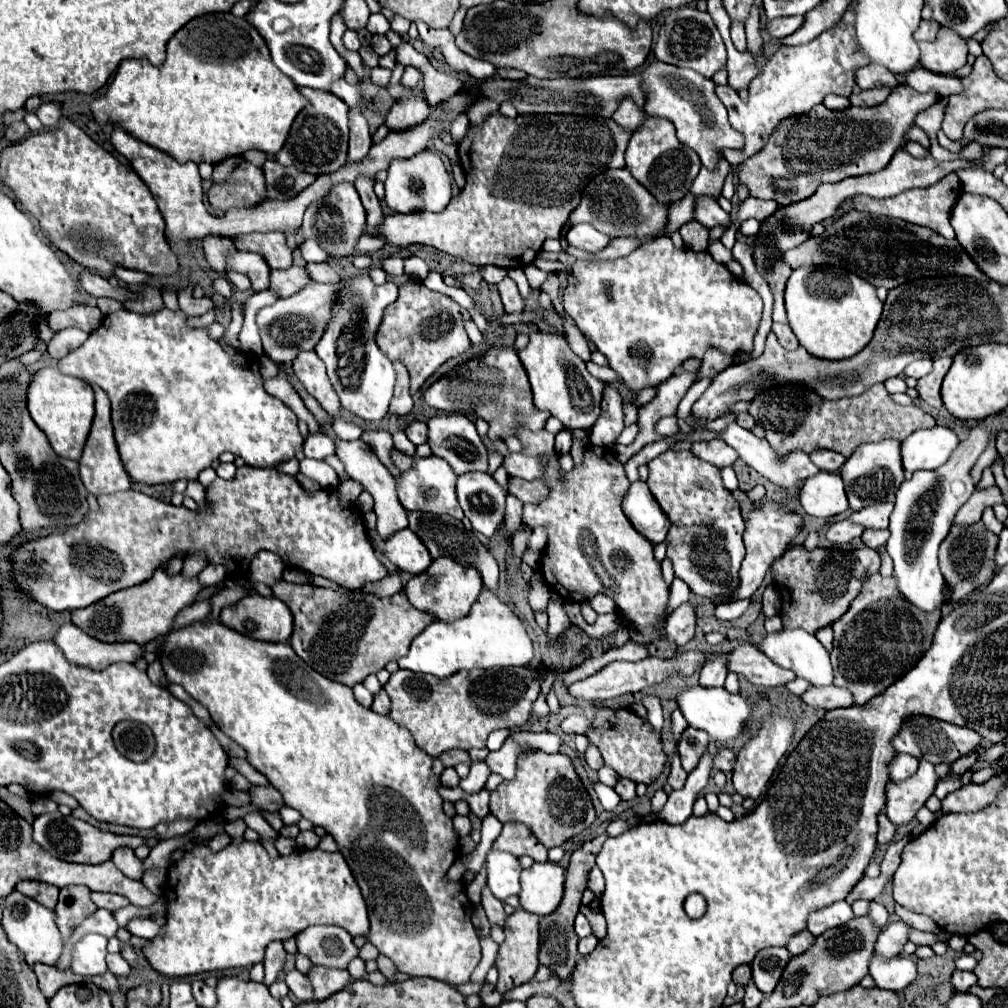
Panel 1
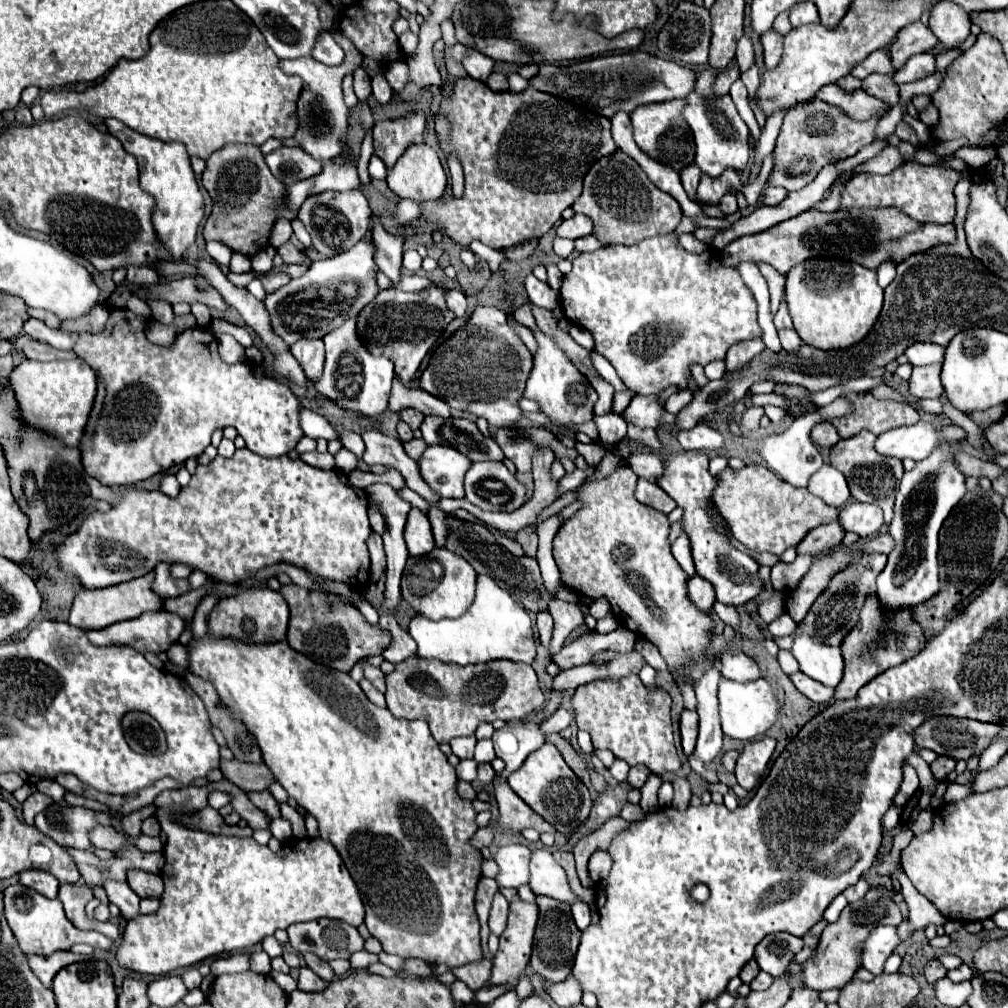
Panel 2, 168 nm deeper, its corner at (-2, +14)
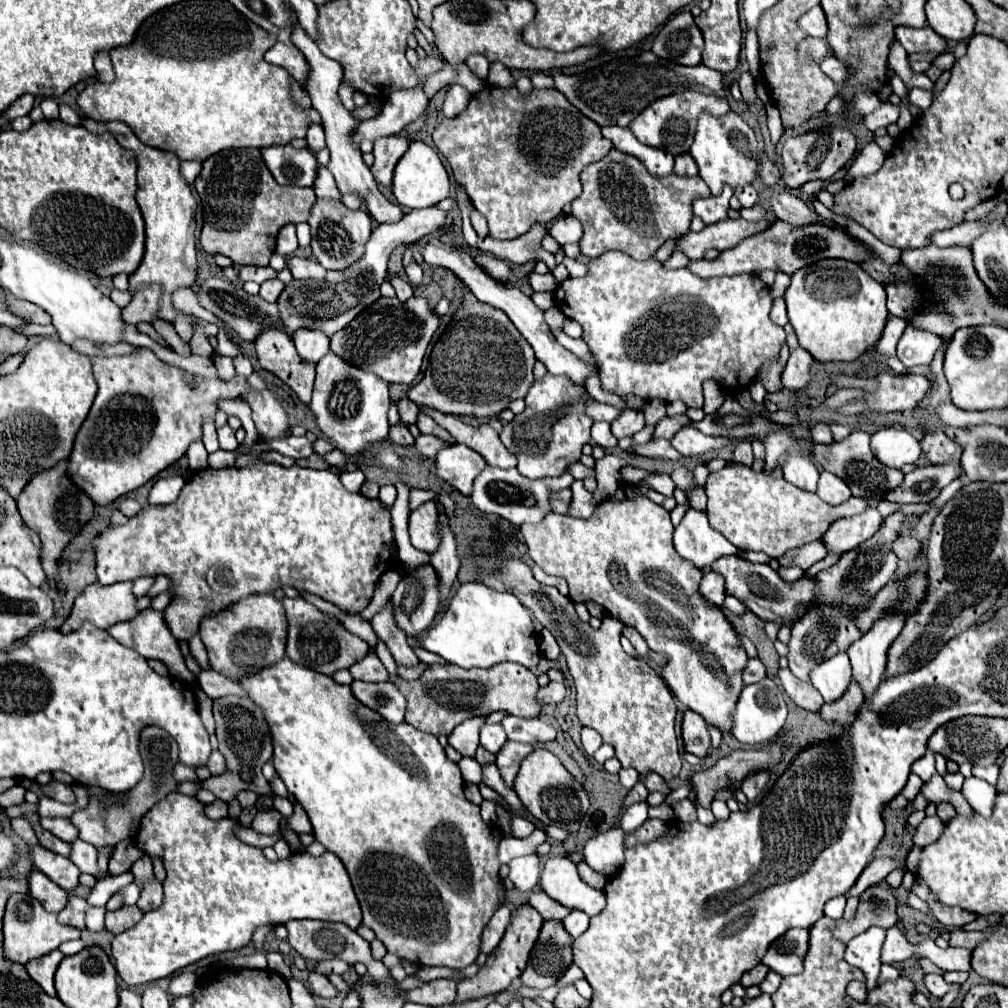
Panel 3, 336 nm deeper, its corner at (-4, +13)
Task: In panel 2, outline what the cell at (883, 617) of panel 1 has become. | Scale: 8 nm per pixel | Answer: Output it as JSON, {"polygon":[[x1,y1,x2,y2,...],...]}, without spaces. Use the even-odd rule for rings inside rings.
{"polygon":[[875,596,867,598,867,602,861,610,859,624,843,640,841,652,843,652,843,658,845,658,845,674,843,674,843,680,839,682,839,686,835,688,833,700,837,702,837,700,855,698,861,686,871,682,875,676,879,676,887,668,899,666,899,664,907,662,909,658,913,658,919,650,923,650,925,642,927,640,925,640,923,628,919,624,913,624,911,610,885,612,879,606,879,600]]}

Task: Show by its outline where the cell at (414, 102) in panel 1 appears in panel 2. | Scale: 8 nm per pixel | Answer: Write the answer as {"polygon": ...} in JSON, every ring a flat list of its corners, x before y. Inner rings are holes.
{"polygon":[[423,112,411,114,405,120,393,122,377,122,373,128,373,148,375,154,385,162,387,170,397,162,397,158,421,136,425,130,425,116]]}

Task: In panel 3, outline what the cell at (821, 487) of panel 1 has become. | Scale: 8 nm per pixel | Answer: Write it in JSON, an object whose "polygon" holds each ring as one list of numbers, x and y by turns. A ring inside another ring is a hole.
{"polygon":[[823,471,819,485,817,485,817,495,829,505,841,505,851,497,851,489,845,485,841,477,829,471]]}

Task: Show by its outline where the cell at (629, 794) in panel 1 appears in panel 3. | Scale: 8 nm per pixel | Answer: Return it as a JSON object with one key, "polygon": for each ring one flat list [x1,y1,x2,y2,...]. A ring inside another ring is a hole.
{"polygon":[[647,773,647,775,641,775,641,783,653,793,653,791,667,791,667,785,665,781,657,775,657,773]]}

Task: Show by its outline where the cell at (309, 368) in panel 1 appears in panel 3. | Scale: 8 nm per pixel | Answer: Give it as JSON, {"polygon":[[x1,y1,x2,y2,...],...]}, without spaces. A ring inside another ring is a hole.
{"polygon":[[299,329,293,335,297,353,309,361,309,363,319,363,321,357,329,351,329,337,325,337,323,331,309,331,309,329]]}

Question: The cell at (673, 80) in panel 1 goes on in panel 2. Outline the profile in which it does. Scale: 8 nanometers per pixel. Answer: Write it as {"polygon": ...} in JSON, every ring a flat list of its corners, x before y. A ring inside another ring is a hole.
{"polygon":[[701,72,697,76,697,88,687,96,687,108,683,110,683,118,693,130,695,138,695,164,703,170,703,174,711,178,719,178,723,170,743,170,749,162,751,154,751,136,747,124,741,120,731,96,715,96,711,86,715,76,711,72]]}

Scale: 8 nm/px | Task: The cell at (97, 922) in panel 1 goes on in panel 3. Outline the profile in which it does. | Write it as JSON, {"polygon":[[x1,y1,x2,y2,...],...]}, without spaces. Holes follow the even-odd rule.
{"polygon":[[89,907,87,917,85,917,87,929,91,929,91,931,101,931,101,929,105,927,105,913,107,913,105,907]]}

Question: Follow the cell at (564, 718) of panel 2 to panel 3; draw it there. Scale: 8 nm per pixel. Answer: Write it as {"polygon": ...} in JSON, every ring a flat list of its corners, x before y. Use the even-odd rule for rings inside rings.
{"polygon":[[507,715,501,721,507,739,509,741,519,741,519,743,545,743,545,741,553,741,557,737,557,731,553,725,537,719,521,719,521,717,513,717]]}

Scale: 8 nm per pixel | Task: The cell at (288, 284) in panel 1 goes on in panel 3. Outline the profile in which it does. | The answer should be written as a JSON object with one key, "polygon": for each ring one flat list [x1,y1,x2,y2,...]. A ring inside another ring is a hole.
{"polygon":[[275,277,275,279,269,279,269,281,265,281,265,283,261,285,261,291,259,291,259,295,261,295,265,301,269,301,269,303,275,303,281,291,283,291,283,283,281,283,281,281]]}

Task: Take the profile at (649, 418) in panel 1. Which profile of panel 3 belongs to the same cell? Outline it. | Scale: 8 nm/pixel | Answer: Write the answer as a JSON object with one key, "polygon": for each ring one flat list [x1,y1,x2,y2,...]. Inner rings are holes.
{"polygon":[[625,409,617,421,611,423,611,431,617,439,627,437,627,435,635,435,637,431,641,431,645,427,645,417,643,411,635,411,635,409]]}

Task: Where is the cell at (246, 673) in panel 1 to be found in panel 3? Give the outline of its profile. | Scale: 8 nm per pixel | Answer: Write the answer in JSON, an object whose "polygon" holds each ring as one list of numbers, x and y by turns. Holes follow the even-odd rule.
{"polygon":[[283,657,273,667,263,667,253,675,245,675,245,679,239,679,239,685,245,689,247,697,253,699,253,703,257,703,261,711,265,711,265,721,269,723,269,731,273,735,273,749,275,749,273,767,277,775,283,779,287,791,295,797,295,801,301,803,301,807,307,811,313,825,315,839,327,851,335,853,343,861,351,877,351,883,357,885,353,889,363,909,363,925,367,925,377,935,377,939,387,947,389,953,401,959,409,959,417,965,445,965,453,969,465,969,471,963,475,963,479,955,479,945,481,945,481,931,489,923,495,909,499,907,499,893,497,893,499,875,497,873,501,863,497,859,497,845,501,839,501,831,497,829,497,837,495,837,495,831,481,819,479,807,465,799,463,795,465,783,461,779,461,771,457,763,447,759,445,749,439,745,437,737,429,733,421,733,407,723,401,723,401,725,389,723,381,715,377,715,373,709,365,707,355,695,351,695,353,691,349,685,339,685,327,675,321,675,305,665,293,663,289,657]]}

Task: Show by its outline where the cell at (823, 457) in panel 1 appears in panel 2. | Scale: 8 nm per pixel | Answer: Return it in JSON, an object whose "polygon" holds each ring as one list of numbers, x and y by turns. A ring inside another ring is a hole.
{"polygon":[[823,422,823,424,813,426,813,430,811,430,811,440,813,440,817,446,831,448,831,446,835,446,835,442,839,442,839,434,837,434,837,430,835,430,833,424]]}

